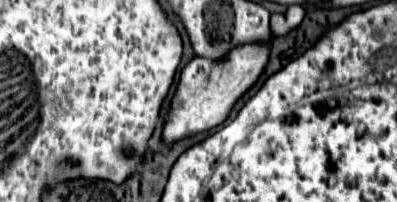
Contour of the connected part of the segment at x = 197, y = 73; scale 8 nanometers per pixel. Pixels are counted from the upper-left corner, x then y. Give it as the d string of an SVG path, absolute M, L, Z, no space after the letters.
M249 43L245 47L237 47L237 51L229 51L229 59L225 61L195 57L189 65L185 65L181 71L177 93L171 101L171 113L163 129L163 139L167 143L173 143L187 135L195 135L221 125L229 117L233 105L259 79L269 61L269 53L271 53L269 43Z

